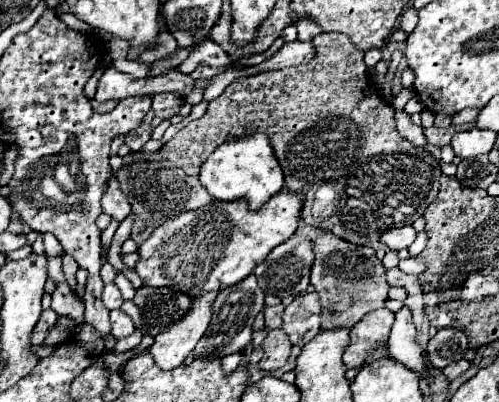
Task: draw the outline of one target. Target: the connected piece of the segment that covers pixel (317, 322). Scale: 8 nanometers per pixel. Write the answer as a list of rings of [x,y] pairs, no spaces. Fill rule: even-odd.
[[[305,293],[287,305],[283,313],[283,331],[287,331],[293,345],[303,347],[321,329],[321,301],[317,293]]]

